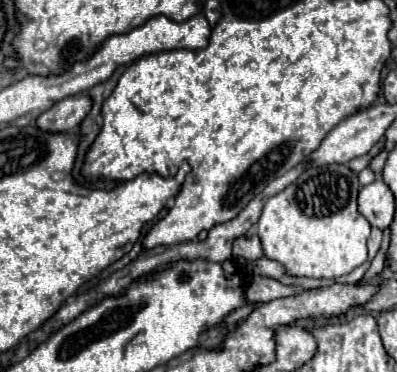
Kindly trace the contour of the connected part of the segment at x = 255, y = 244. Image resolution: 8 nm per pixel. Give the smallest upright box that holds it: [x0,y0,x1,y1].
[232,233,264,261]

